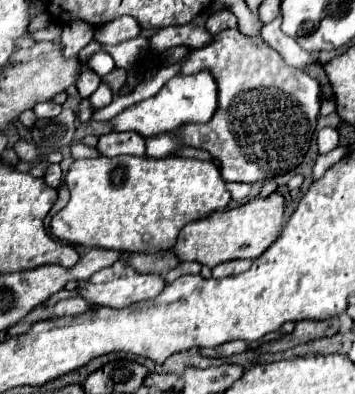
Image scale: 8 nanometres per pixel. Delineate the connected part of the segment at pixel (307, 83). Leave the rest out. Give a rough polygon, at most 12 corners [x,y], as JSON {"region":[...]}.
{"region":[[235,29],[193,49],[183,73],[219,85],[209,125],[177,135],[225,181],[303,161],[317,79]]}

